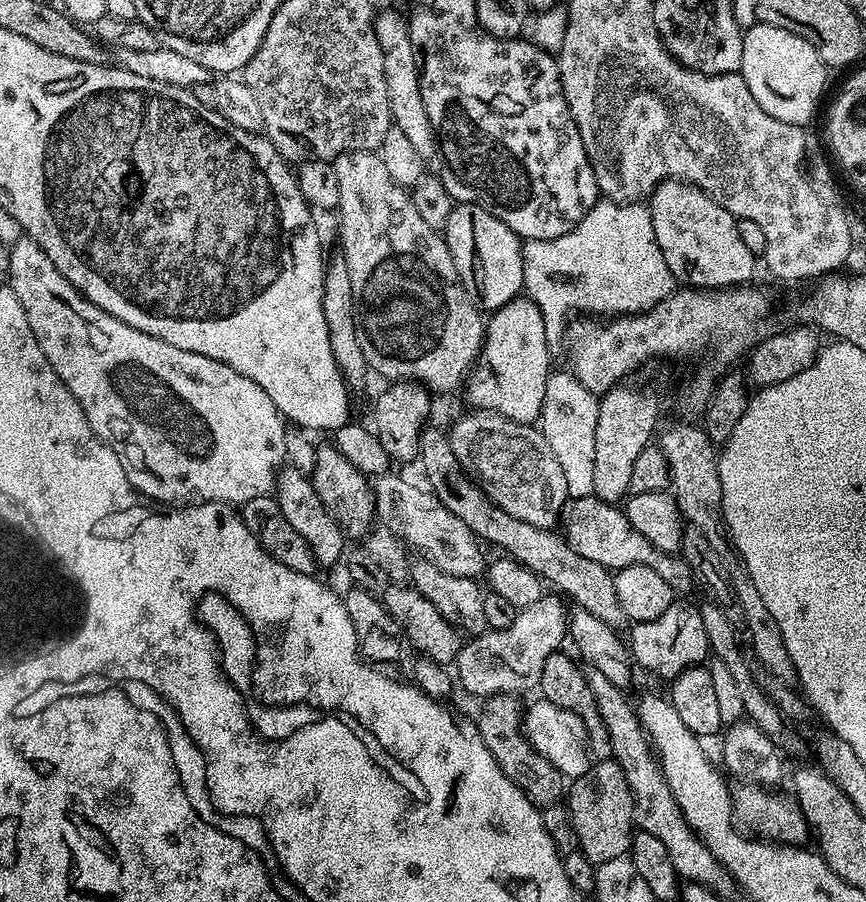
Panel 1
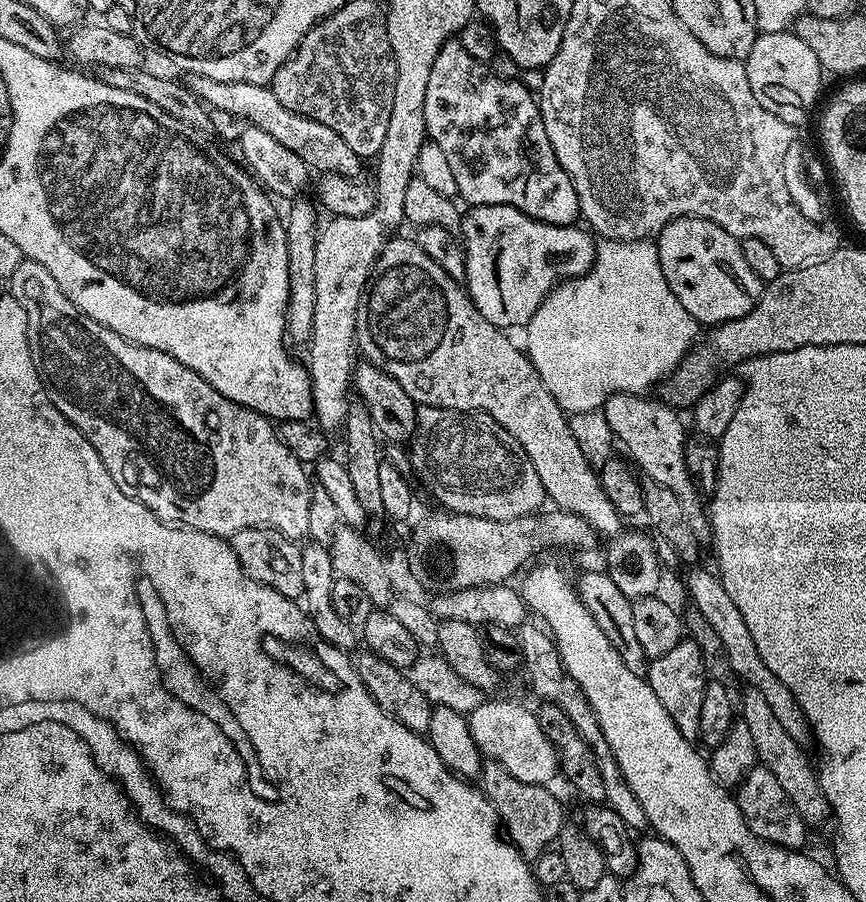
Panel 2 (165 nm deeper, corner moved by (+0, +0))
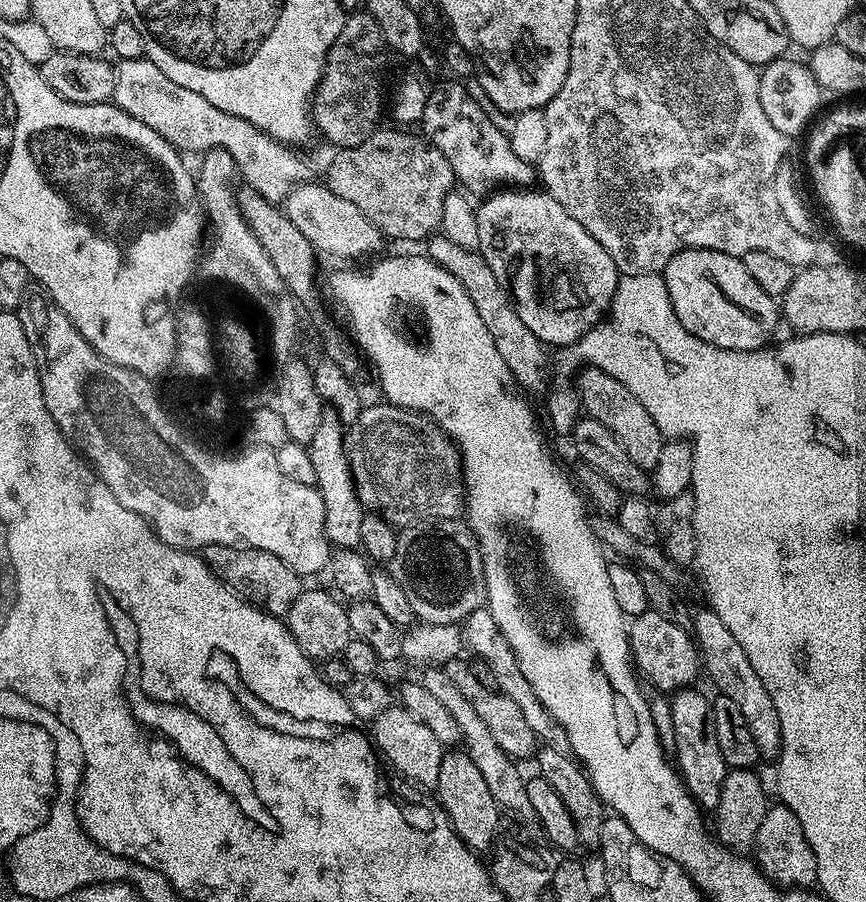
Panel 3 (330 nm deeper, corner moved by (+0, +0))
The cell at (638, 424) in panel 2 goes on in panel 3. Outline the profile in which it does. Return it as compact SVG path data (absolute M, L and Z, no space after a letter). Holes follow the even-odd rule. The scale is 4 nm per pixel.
M587 365L581 370L576 390L587 417L604 424L620 440L630 459L644 471L650 472L658 462L665 441L657 423L647 414L638 398L634 398L634 394L626 389L624 383L594 366Z

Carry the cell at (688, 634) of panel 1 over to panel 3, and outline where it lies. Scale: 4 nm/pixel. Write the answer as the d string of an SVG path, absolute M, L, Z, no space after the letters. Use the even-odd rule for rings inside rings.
M696 686L682 688L671 697L676 743L674 764L681 780L688 787L688 793L696 799L701 809L714 810L718 806L718 798L722 798L722 782L730 769L718 746L712 717L712 700L704 697L698 689Z

